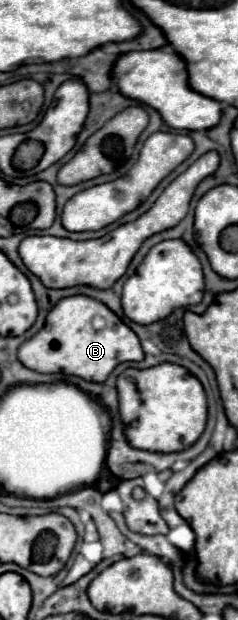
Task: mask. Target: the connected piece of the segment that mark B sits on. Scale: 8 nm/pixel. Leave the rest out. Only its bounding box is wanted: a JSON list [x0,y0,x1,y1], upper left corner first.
[19,296,143,382]

